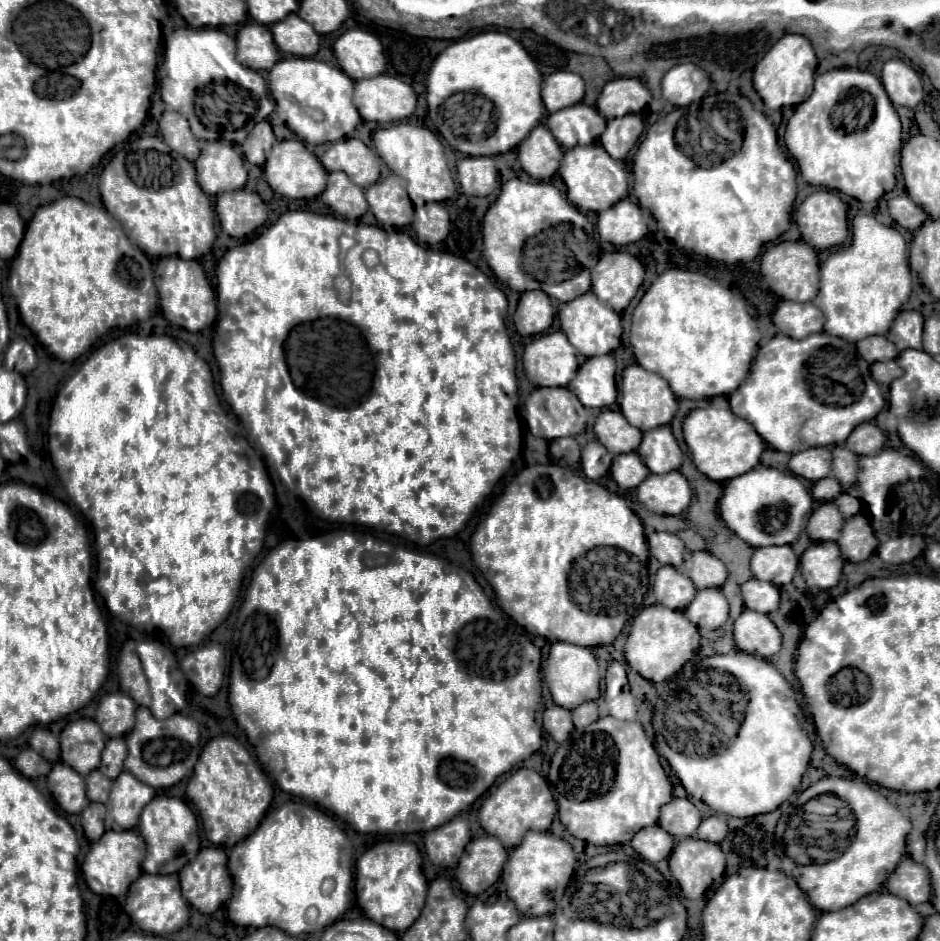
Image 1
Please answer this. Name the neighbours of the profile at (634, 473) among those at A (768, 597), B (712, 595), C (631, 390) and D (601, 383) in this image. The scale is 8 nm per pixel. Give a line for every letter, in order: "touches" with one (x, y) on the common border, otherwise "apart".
A: apart
B: apart
C: apart
D: apart

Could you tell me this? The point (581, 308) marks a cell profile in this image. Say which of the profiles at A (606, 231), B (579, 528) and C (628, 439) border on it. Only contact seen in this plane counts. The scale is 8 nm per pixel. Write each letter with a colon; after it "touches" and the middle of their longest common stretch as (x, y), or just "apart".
A: apart
B: apart
C: apart

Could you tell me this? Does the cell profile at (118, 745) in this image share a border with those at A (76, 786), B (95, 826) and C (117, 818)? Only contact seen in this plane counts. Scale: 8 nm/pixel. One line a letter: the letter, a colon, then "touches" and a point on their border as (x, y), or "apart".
A: apart
B: apart
C: touches (118, 775)

